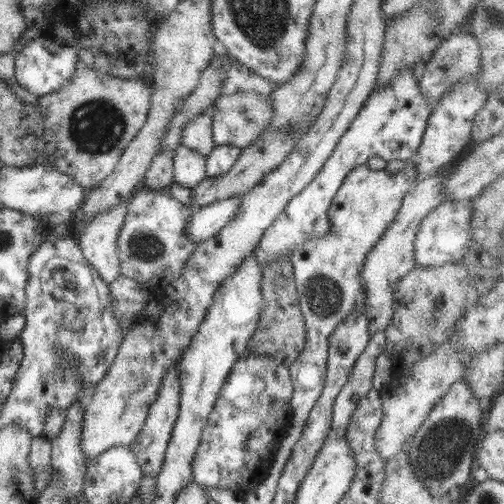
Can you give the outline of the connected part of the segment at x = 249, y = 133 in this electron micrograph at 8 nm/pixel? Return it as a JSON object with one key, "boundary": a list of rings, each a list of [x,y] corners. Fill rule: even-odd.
{"boundary":[[[250,90],[234,94],[220,94],[211,112],[214,142],[217,145],[227,144],[241,149],[250,146],[254,140],[260,139],[274,118],[271,97],[263,100],[263,96],[258,96],[257,92]]]}

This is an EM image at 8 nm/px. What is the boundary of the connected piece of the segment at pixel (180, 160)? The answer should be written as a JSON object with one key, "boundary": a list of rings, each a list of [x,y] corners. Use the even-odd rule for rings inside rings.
{"boundary":[[[182,144],[173,152],[173,169],[173,180],[190,189],[207,177],[205,156]]]}

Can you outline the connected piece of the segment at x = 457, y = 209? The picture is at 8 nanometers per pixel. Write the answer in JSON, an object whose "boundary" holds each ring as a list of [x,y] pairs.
{"boundary":[[[452,200],[440,203],[420,222],[414,241],[415,264],[418,267],[454,268],[471,244],[471,200]]]}

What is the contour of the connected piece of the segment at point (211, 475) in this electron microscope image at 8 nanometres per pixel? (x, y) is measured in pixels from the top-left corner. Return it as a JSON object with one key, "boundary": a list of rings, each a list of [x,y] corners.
{"boundary":[[[249,353],[240,357],[228,373],[226,382],[221,386],[212,412],[204,425],[199,447],[192,461],[194,483],[202,489],[230,488],[237,494],[254,492],[268,478],[272,459],[284,440],[291,424],[291,398],[293,382],[289,367],[280,364],[270,356]]]}

